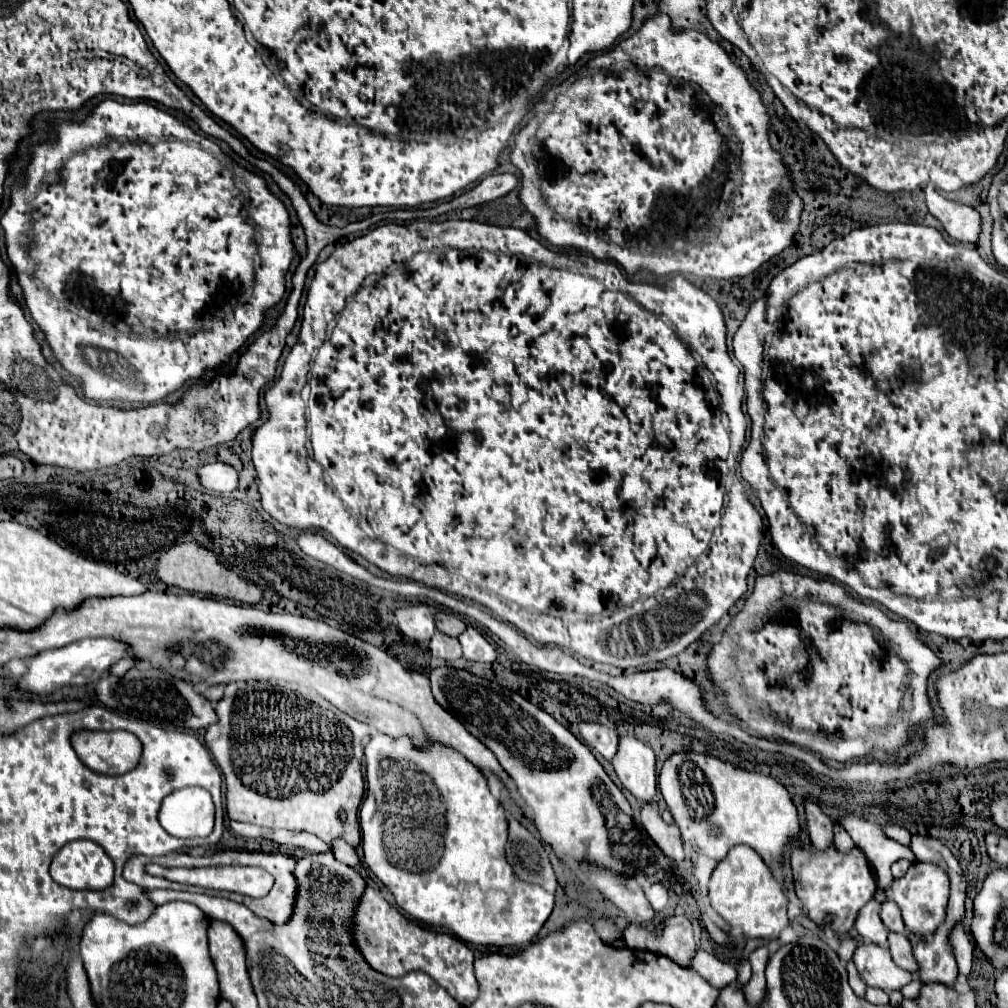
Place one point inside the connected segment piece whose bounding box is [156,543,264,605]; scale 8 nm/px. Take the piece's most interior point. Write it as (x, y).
(193, 568)

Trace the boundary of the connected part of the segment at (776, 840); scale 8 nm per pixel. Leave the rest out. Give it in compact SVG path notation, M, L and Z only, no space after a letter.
M674 753L664 761L658 775L660 793L674 815L684 843L694 845L702 855L722 861L730 847L748 845L766 863L770 855L780 867L788 843L794 843L800 831L796 807L776 779L762 773L750 773L718 757L700 753Z

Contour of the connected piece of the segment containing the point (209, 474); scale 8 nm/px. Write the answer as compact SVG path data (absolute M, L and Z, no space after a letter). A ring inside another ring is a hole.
M222 461L204 465L202 469L198 469L198 475L202 485L216 493L234 491L238 487L238 471L232 465L226 465Z

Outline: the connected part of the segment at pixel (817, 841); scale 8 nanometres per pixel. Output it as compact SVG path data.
M812 799L804 801L804 813L806 813L806 827L812 845L818 849L826 849L834 839L830 817L824 815L818 803L814 803Z

